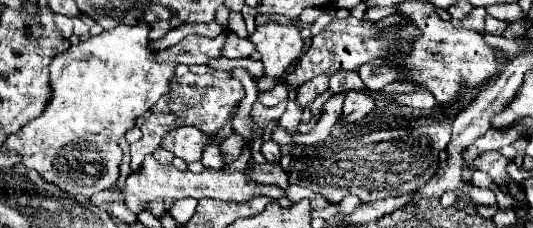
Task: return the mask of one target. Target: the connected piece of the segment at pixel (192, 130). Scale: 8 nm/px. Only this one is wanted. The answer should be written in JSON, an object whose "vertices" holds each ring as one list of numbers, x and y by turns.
{"vertices":[[177,127,163,137,161,147,171,151,175,157,181,157,185,163,193,163,193,161,201,161,203,149,211,141,213,137,199,131,197,127]]}

